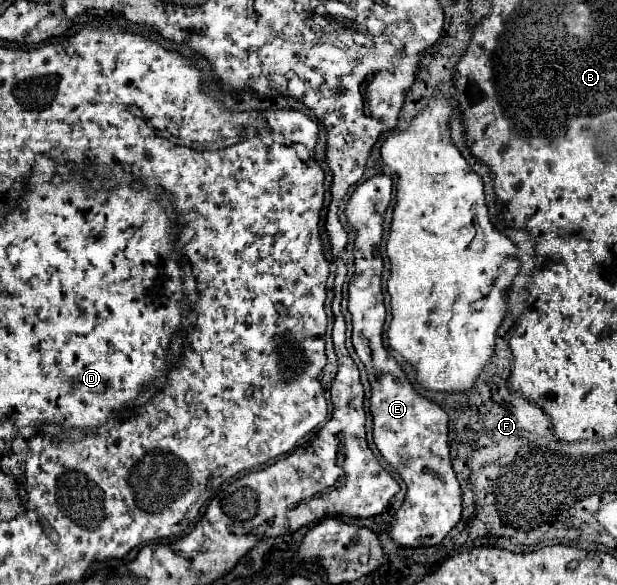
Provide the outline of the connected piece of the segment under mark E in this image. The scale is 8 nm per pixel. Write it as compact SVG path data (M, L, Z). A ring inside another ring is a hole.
M373 176L361 182L347 202L347 222L357 230L355 272L349 282L349 312L353 318L353 348L371 372L371 414L373 440L381 456L397 470L407 484L407 494L391 518L391 540L405 548L439 544L461 518L461 488L449 462L447 412L421 396L407 380L399 362L383 346L385 304L381 292L383 258L379 244L383 238L383 214L391 202L393 182L389 176Z

